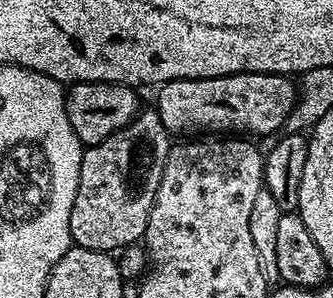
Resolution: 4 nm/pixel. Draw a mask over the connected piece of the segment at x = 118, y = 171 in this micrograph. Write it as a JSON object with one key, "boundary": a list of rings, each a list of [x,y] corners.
{"boundary":[[[153,109],[142,110],[133,122],[102,143],[86,146],[81,156],[79,189],[69,218],[70,240],[83,249],[106,253],[134,246],[147,229],[170,146],[171,136]]]}

